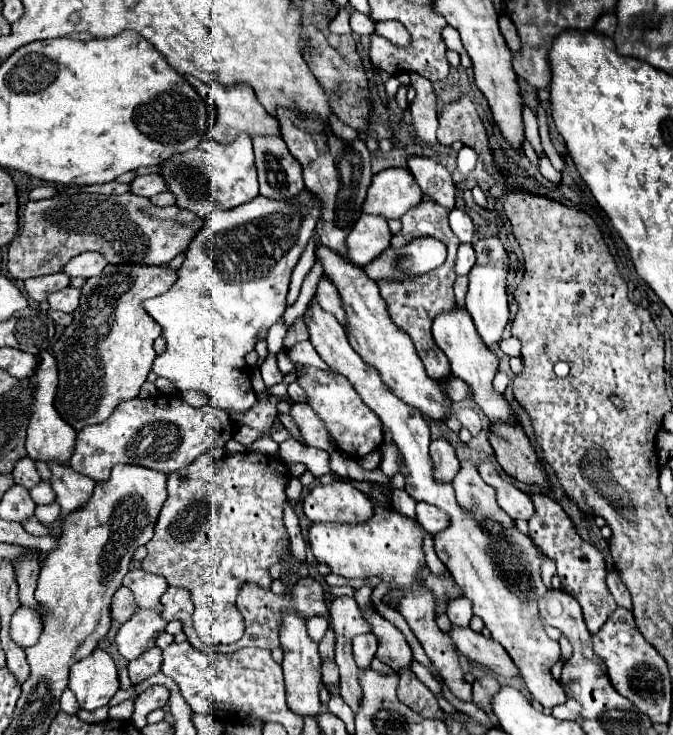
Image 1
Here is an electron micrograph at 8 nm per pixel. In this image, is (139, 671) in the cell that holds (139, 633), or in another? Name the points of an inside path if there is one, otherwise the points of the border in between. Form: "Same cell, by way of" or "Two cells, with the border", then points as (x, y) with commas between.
Two cells, with the border (129, 662), (133, 661), (134, 659), (137, 659), (138, 657), (141, 657), (142, 653), (145, 653), (146, 651), (152, 649), (152, 647), (156, 646)

